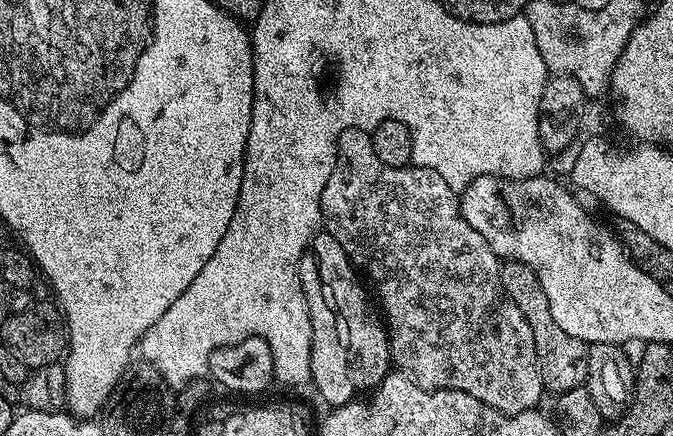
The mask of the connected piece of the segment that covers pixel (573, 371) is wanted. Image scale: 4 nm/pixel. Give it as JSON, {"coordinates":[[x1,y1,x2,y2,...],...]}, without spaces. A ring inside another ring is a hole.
{"coordinates":[[505,260,500,265,500,281,502,290,506,290,514,306,522,310,522,318,530,322,530,334,534,334,536,361,545,393,559,394,581,387,588,377,587,347,578,338,570,338,570,334,566,334,566,330,554,322,550,314,550,302,546,302,546,294,542,294,542,282,538,282,538,274,534,274,534,270,522,262]]}

